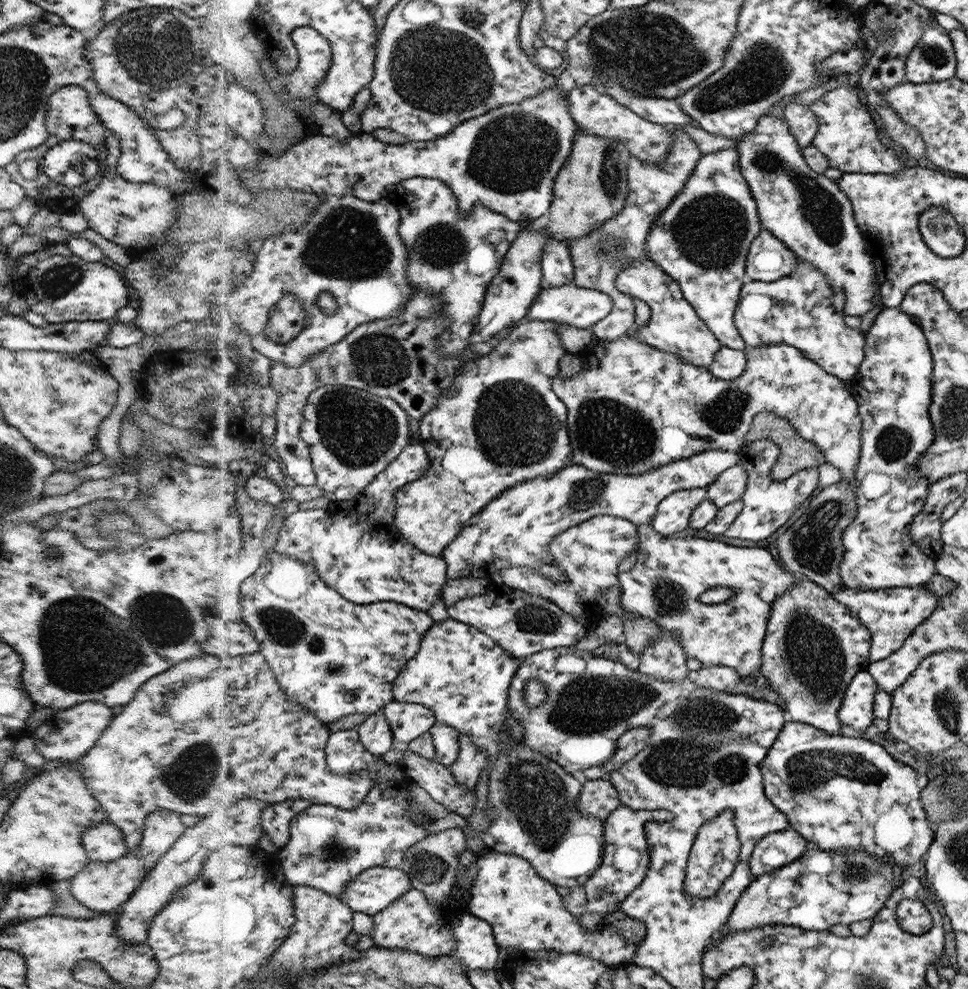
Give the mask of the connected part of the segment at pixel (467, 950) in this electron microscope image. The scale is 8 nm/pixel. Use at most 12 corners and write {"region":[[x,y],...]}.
{"region":[[453,913],[451,955],[469,971],[493,969],[499,946],[492,925]]}

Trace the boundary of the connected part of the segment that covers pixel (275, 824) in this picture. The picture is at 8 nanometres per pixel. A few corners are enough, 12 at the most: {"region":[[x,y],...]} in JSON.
{"region":[[314,800],[276,804],[265,810],[263,828],[284,850],[297,816]]}

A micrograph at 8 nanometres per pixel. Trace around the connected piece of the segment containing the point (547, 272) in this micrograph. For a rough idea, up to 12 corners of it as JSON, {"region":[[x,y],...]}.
{"region":[[550,239],[541,269],[544,288],[574,283],[566,242]]}

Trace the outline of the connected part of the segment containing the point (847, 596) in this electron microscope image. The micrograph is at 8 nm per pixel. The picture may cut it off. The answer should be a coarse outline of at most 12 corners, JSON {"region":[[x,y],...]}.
{"region":[[922,585],[846,587],[832,595],[872,634],[884,660],[932,616],[940,600]]}

